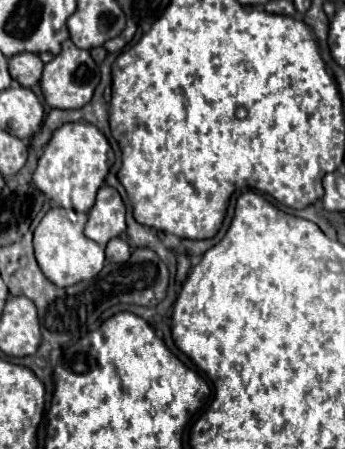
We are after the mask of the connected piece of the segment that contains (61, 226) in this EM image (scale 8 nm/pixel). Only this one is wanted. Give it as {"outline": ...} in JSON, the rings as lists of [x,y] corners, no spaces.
{"outline":[[[50,208],[46,212],[34,230],[34,252],[44,276],[60,288],[78,284],[82,280],[92,280],[104,266],[104,248],[100,248],[94,240],[88,240],[84,232],[68,218],[64,208]]]}

